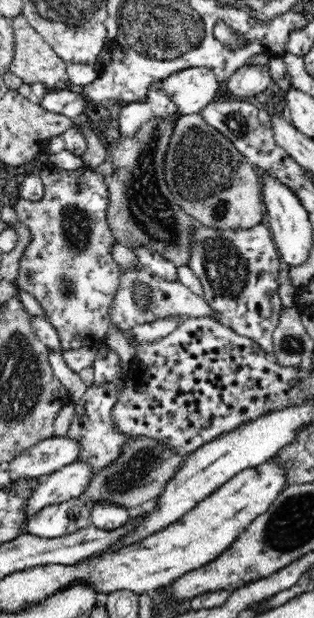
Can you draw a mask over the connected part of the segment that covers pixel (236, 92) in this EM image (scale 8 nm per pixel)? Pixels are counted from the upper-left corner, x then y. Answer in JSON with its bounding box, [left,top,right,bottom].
[226,65,273,100]

